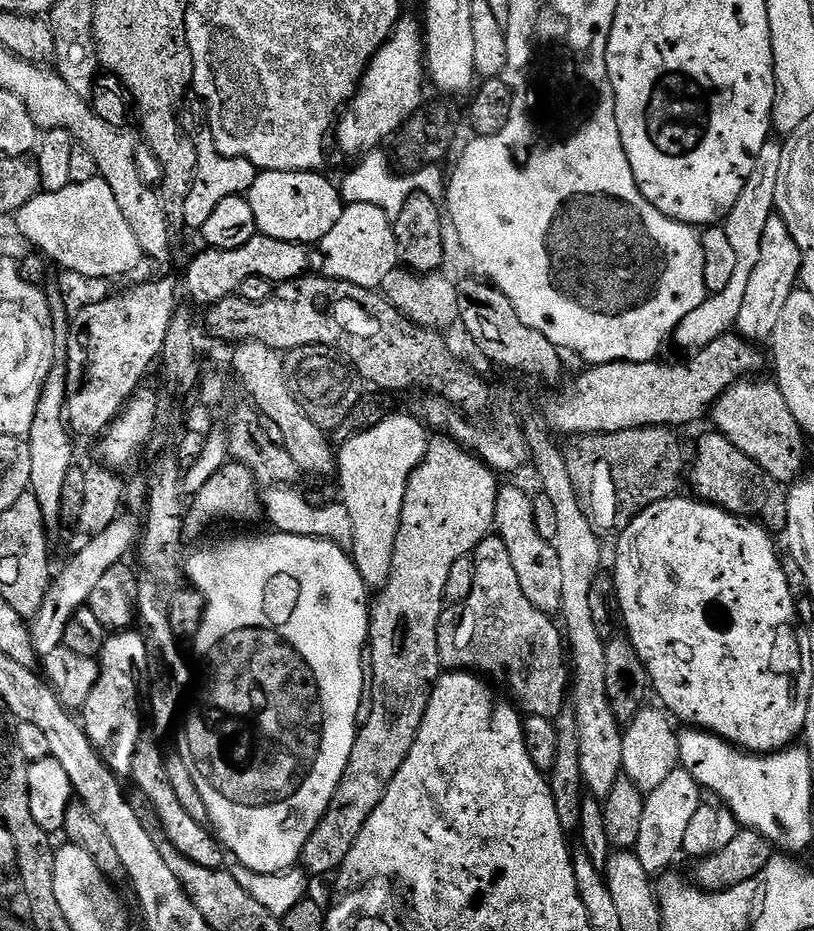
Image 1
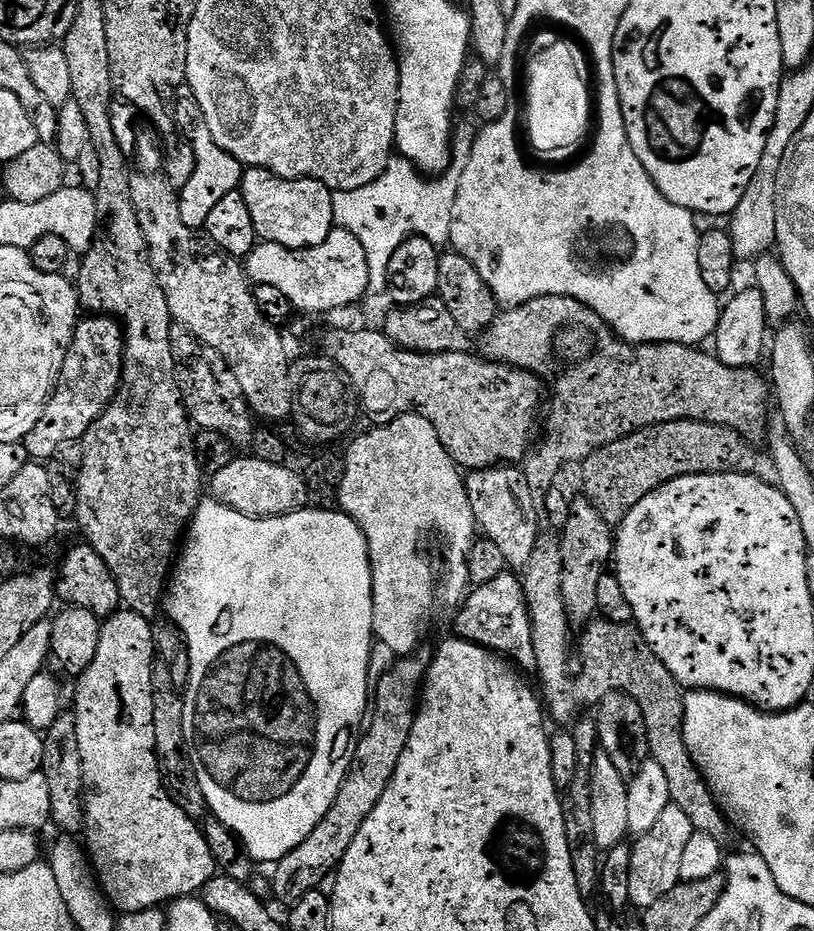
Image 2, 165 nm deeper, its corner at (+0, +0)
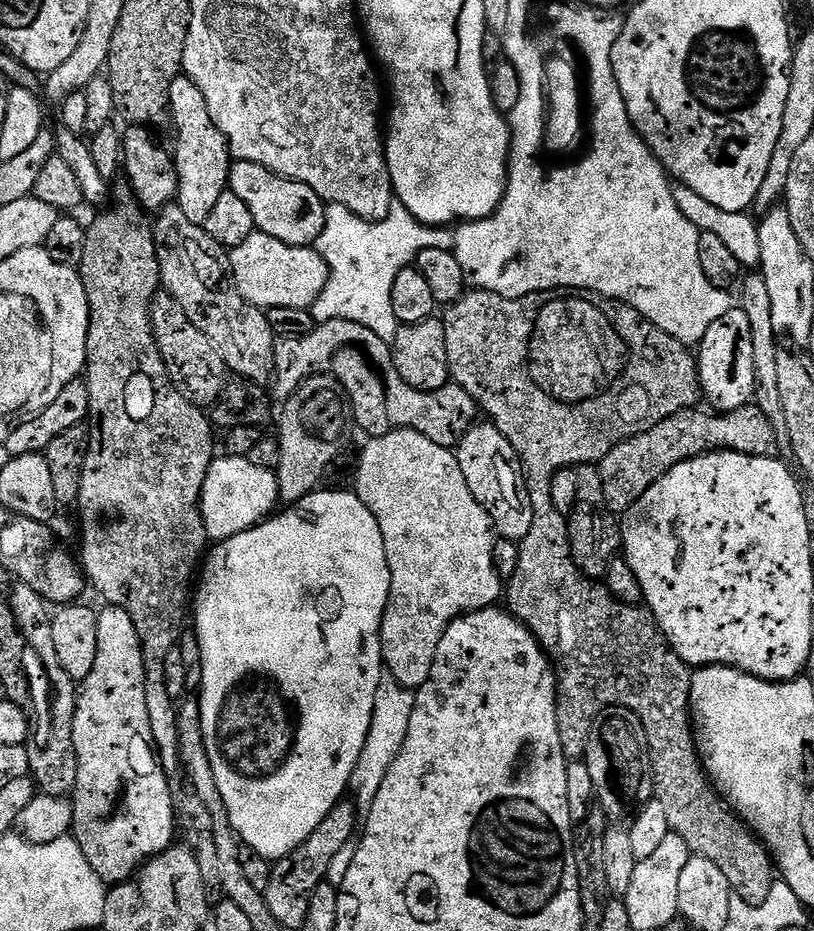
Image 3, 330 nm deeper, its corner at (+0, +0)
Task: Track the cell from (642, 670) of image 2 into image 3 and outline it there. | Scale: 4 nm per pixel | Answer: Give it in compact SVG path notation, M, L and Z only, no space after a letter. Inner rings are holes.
M570 288L567 290L557 290L555 292L535 292L529 296L523 296L517 300L508 300L504 296L499 296L493 292L482 292L479 290L469 291L460 297L455 304L447 309L448 317L443 317L442 323L446 330L446 358L448 359L448 375L460 388L465 388L476 400L479 411L484 412L489 421L495 424L504 437L514 446L514 450L520 459L520 465L524 471L524 485L528 488L528 497L534 510L534 522L530 526L530 534L519 541L520 558L518 560L518 570L514 570L511 580L506 584L506 600L508 596L507 611L518 617L530 631L536 636L540 647L548 653L548 659L554 665L556 682L558 685L558 699L556 701L556 713L558 714L558 732L562 738L562 750L565 760L571 762L583 757L584 751L588 748L590 730L598 718L598 714L604 708L628 708L640 719L642 726L646 730L646 742L648 743L648 758L652 761L652 782L654 785L654 796L662 802L666 809L666 822L669 829L682 842L686 842L689 853L702 858L710 858L722 874L726 874L726 882L732 887L733 893L740 896L748 903L748 906L758 906L766 902L770 895L770 890L774 883L774 861L767 848L760 843L759 839L746 827L743 820L736 815L733 809L729 808L720 799L717 791L712 786L704 765L700 762L700 754L696 750L696 738L690 723L690 705L692 702L692 672L689 665L678 658L678 654L668 647L668 639L665 638L656 620L652 617L647 607L635 604L623 604L610 594L610 590L603 582L597 582L593 577L585 574L576 564L572 557L572 546L570 544L570 534L568 533L568 517L556 509L554 502L550 498L550 486L554 482L554 474L563 468L576 468L581 464L596 464L604 459L614 446L626 442L631 436L642 434L658 422L666 422L674 414L686 411L687 408L696 408L699 400L702 400L702 387L700 384L700 370L697 357L693 349L687 344L678 342L666 330L654 326L638 310L634 310L629 304L624 304L620 300L611 300L605 296L600 296L597 292L583 292L580 288Z

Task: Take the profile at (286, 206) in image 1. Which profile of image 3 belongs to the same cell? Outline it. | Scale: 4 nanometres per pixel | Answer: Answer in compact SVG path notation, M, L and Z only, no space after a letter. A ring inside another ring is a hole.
M236 160L228 175L228 186L230 191L238 194L238 198L242 198L242 202L246 202L250 214L254 214L257 229L270 234L270 238L278 238L278 242L307 248L315 245L326 226L326 201L314 189L297 180L279 176L266 166L258 166L258 162Z

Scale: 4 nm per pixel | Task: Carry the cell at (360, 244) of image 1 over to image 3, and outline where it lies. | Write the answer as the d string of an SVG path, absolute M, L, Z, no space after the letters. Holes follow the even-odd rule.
M259 230L250 234L242 246L231 249L230 276L246 302L255 308L311 309L328 282L328 263L315 247L295 248Z

